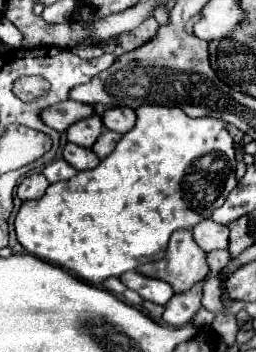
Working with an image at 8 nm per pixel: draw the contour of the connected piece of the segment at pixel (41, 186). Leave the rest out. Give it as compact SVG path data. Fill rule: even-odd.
M41 173L35 175L27 175L21 185L17 187L17 197L21 201L29 201L29 199L41 199L45 195L45 189L49 187L47 179Z

